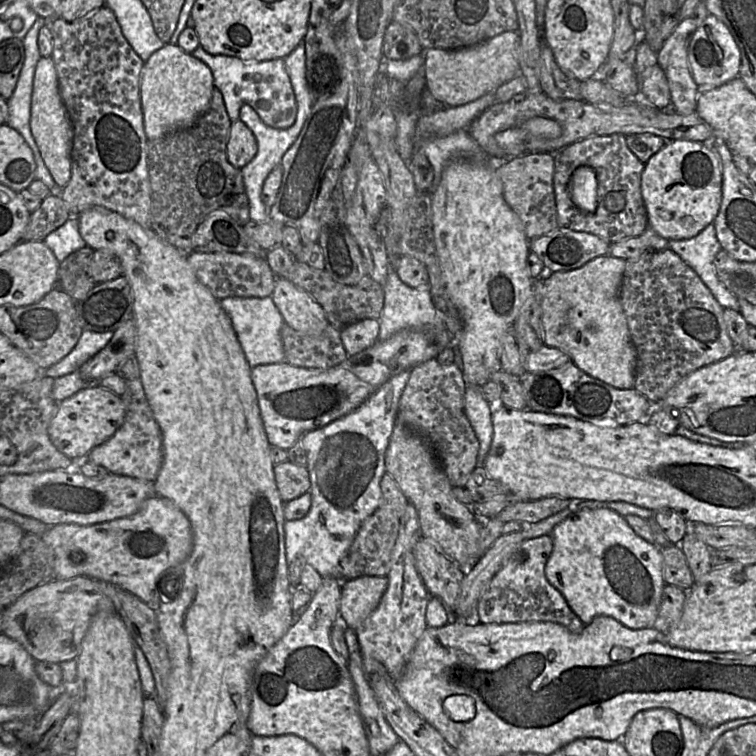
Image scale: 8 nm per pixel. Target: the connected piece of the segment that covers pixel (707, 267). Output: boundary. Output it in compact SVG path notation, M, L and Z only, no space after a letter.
M710 223L690 239L669 240L667 248L679 255L697 273L723 308L738 311L737 296L723 285L716 274L714 258L722 247L717 239L714 223Z

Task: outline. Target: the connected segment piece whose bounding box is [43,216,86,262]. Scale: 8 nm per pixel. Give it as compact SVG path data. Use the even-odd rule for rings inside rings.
M71 216L62 226L48 234L43 242L60 262L72 252L86 246L86 242L79 233L77 216Z

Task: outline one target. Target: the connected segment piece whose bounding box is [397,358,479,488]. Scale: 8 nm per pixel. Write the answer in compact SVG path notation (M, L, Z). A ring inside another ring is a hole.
M433 358L410 370L397 413L397 423L427 443L451 485L460 488L477 466L479 452L479 441L464 412L464 393L461 369L455 363L441 365Z

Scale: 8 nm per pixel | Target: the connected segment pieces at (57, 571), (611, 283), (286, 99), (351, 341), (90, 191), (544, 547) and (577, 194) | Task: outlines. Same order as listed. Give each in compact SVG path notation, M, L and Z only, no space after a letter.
M160 496L146 499L131 516L92 525L54 525L41 539L54 555L54 579L85 576L109 582L137 596L154 613L157 578L165 569L183 563L193 546L189 519L171 500Z
M607 254L578 269L546 273L541 278L544 344L566 353L589 376L618 389L634 388L636 367L636 350L619 300L626 263Z
M200 46L191 54L210 68L214 87L222 93L231 122L239 119L241 106L249 105L265 124L273 128L285 129L294 124L297 104L284 59L245 61L234 56L212 55Z
M364 319L341 329L341 340L348 356L354 356L376 343L379 330L377 319Z
M106 5L94 12L67 21L54 17L47 23L53 35L52 59L59 91L73 127L71 178L60 196L71 215L102 206L151 228L151 186L147 169L147 138L143 127L140 100L140 73L144 61L124 37L121 27Z
M550 534L524 540L494 575L479 599L474 616L476 621L482 624L552 622L573 633L581 632L585 625L545 577L545 567L552 551Z
M589 166L578 167L571 178L571 198L583 212L593 213L597 209L597 178Z

